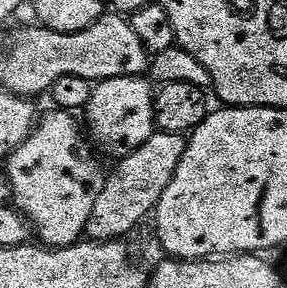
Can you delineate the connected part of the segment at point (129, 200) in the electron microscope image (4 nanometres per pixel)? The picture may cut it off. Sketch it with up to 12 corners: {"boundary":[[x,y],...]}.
{"boundary":[[155,132],[105,175],[86,234],[122,240],[158,209],[186,151]]}

